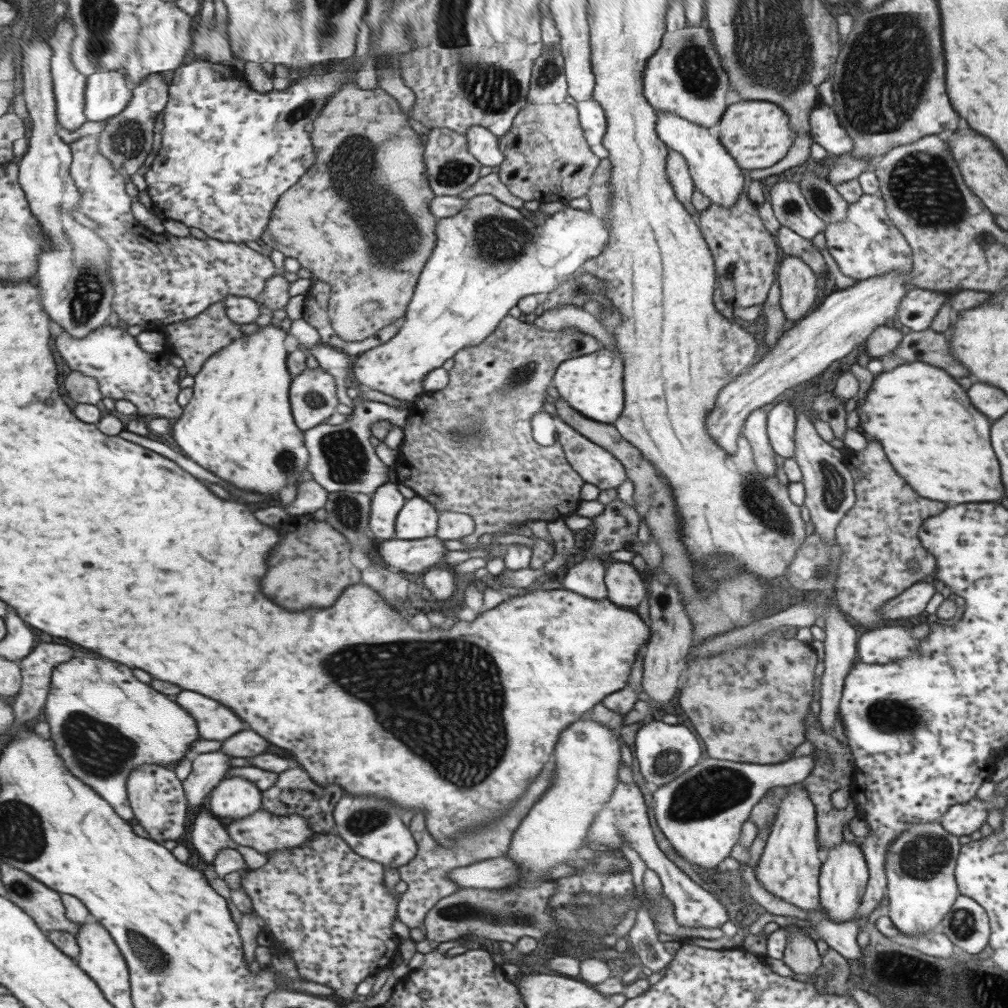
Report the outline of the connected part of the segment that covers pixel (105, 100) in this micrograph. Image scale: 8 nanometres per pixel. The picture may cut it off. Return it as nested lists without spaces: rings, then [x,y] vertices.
[[[98,70],[88,78],[85,112],[88,120],[109,121],[130,106],[134,85],[127,74]]]

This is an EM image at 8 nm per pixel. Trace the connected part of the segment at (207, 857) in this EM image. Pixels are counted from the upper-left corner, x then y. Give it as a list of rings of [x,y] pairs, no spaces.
[[[207,807],[195,811],[194,814],[190,837],[192,845],[206,862],[213,862],[223,848],[239,848],[230,837],[225,822],[213,815]]]

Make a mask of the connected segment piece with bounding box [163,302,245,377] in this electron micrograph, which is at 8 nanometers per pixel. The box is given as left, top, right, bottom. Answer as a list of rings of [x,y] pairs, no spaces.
[[[217,302],[194,319],[182,320],[182,322],[169,325],[163,330],[169,336],[169,348],[175,355],[182,358],[185,362],[186,372],[193,377],[202,371],[207,359],[210,359],[216,352],[245,337],[240,324],[229,320],[225,302]]]

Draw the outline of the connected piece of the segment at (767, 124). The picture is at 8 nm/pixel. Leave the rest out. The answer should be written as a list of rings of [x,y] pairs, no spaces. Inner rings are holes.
[[[741,100],[726,108],[719,121],[719,142],[739,168],[769,168],[787,154],[794,139],[789,117],[778,105],[760,100]]]

